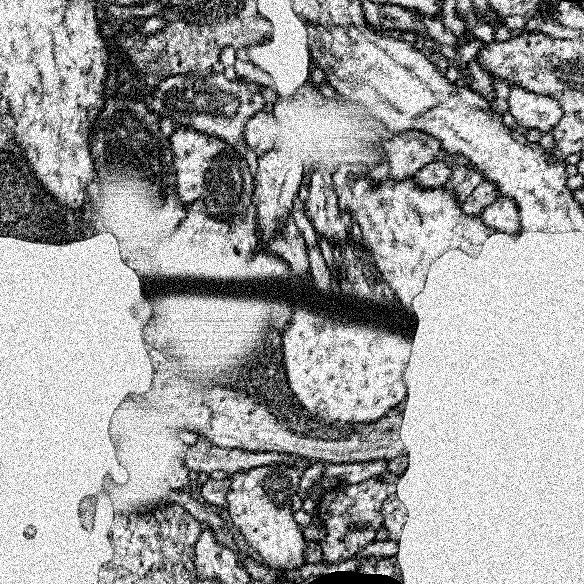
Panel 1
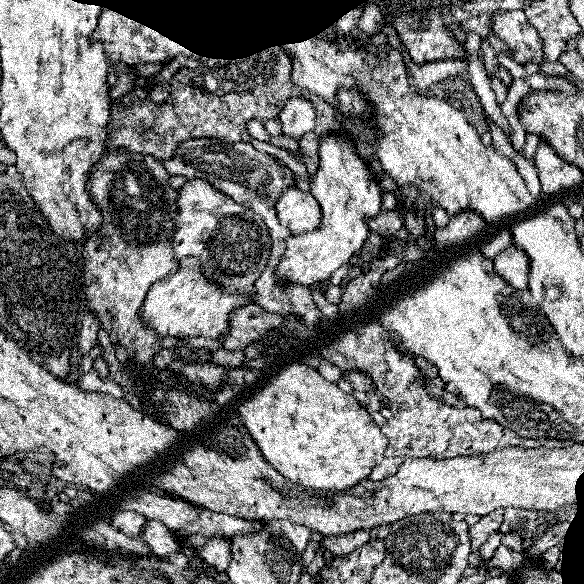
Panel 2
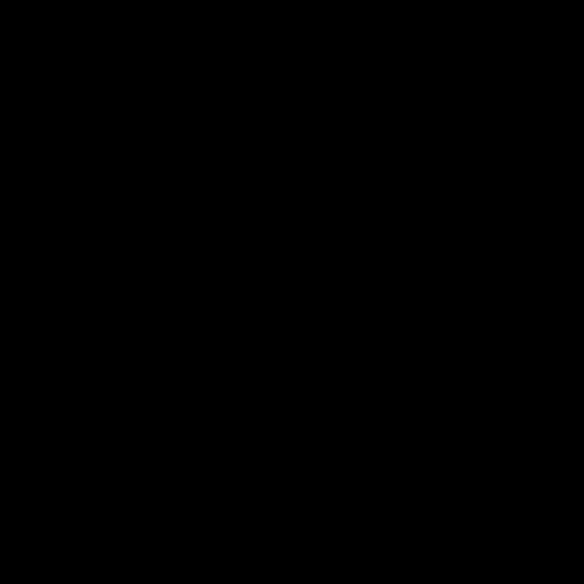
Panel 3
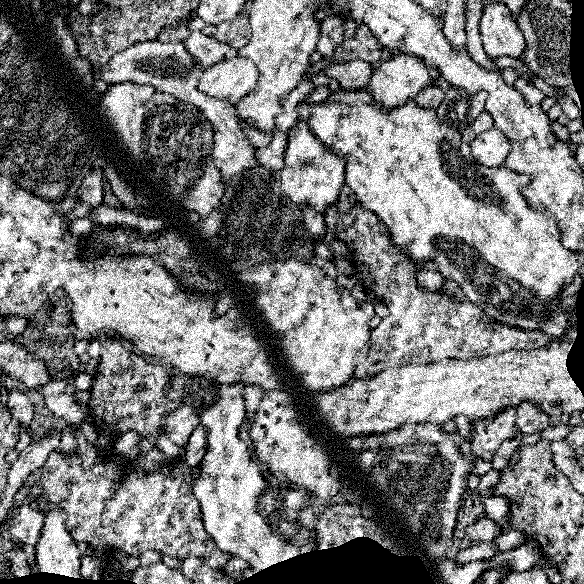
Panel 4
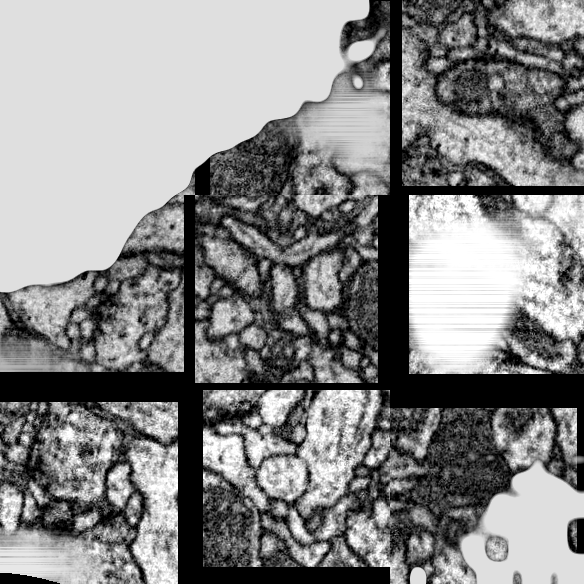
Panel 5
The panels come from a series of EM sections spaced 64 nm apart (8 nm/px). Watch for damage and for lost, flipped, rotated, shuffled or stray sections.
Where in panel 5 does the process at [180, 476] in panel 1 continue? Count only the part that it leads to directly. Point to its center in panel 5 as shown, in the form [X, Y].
[133, 510]

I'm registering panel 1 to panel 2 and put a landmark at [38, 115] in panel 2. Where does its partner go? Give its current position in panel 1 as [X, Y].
[32, 58]

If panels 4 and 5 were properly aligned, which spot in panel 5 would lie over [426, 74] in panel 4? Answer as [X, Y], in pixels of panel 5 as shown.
[250, 320]

